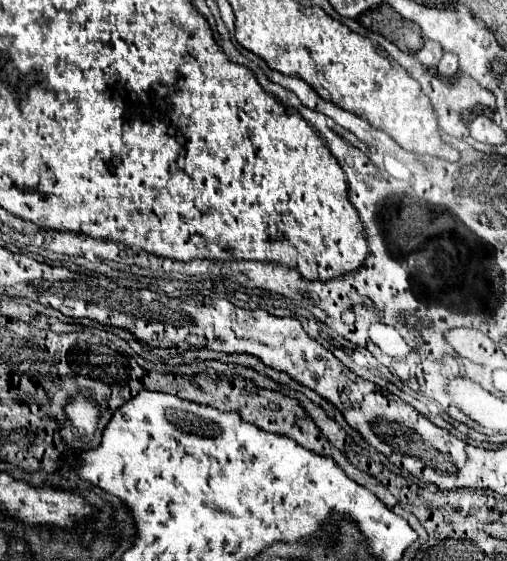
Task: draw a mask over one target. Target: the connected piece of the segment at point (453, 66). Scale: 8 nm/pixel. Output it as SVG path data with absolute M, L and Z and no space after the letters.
M444 53L444 57L436 67L436 73L440 77L454 77L458 73L458 57L454 57L452 53Z

